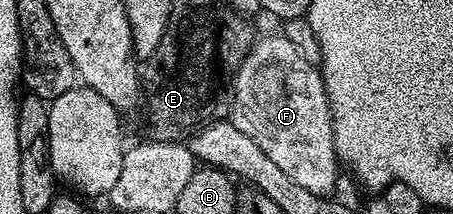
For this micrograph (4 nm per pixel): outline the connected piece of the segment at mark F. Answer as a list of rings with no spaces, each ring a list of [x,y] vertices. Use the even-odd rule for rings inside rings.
[[[283,34],[266,36],[259,39],[250,53],[244,58],[232,81],[232,123],[239,130],[248,134],[292,182],[304,186],[304,190],[312,190],[312,194],[329,197],[330,191],[338,184],[338,168],[340,161],[334,149],[334,127],[326,87],[322,81],[319,65],[308,62]]]

